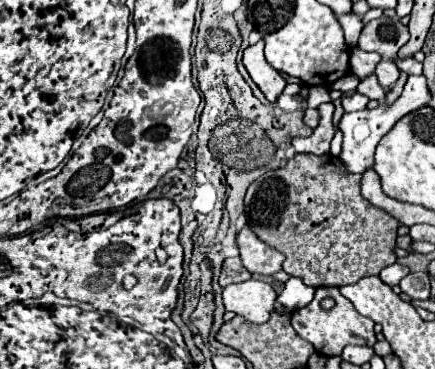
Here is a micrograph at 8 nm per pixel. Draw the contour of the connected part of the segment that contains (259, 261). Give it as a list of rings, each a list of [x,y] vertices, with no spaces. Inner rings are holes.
[[[244,226],[244,228],[236,234],[236,244],[238,244],[238,250],[240,250],[242,264],[244,264],[252,274],[270,276],[270,274],[282,270],[284,254],[278,252],[278,250],[274,250],[272,246],[264,244],[264,242],[250,230],[250,226]]]

